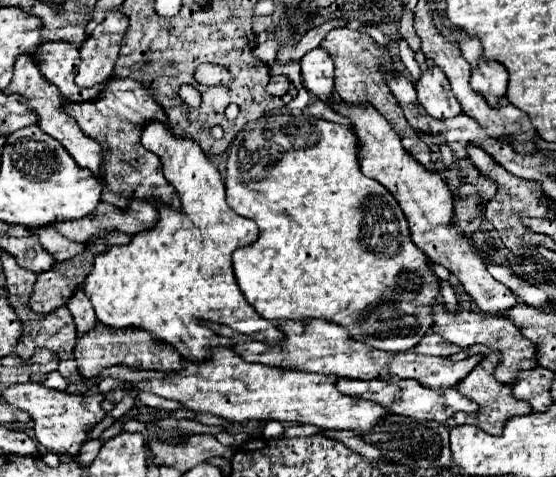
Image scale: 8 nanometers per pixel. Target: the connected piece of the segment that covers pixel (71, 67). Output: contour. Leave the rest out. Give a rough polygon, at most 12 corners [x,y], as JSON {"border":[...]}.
{"border":[[43,42],[35,58],[41,74],[73,102],[103,88],[73,82],[79,50],[71,42]]}

